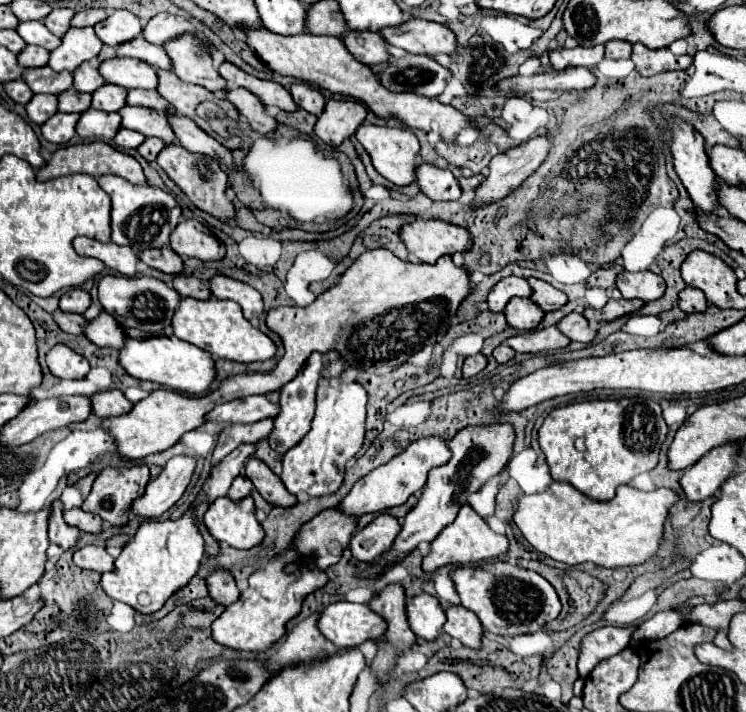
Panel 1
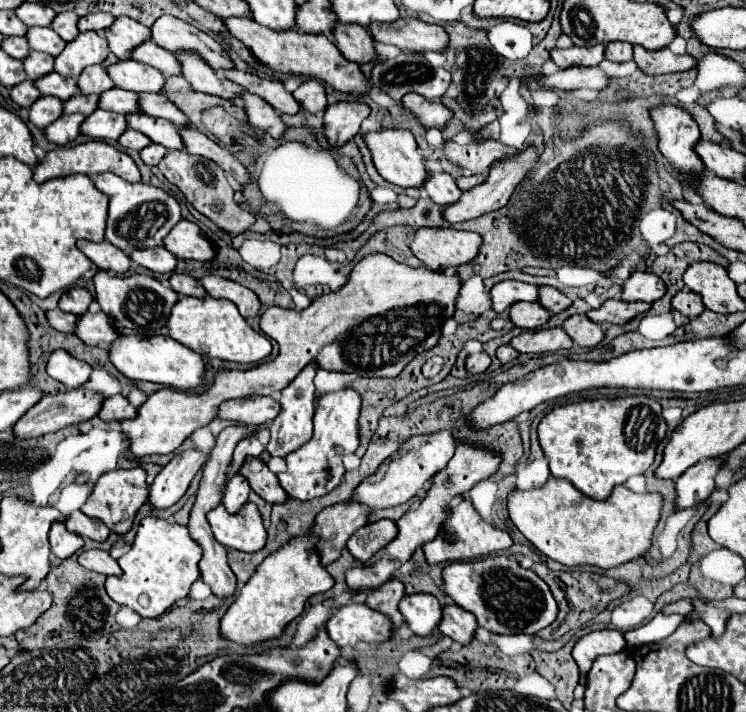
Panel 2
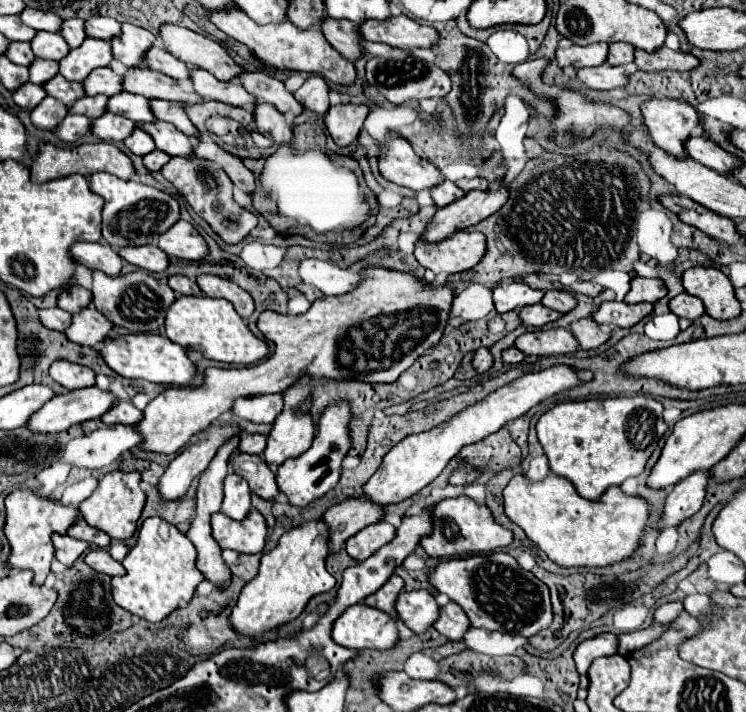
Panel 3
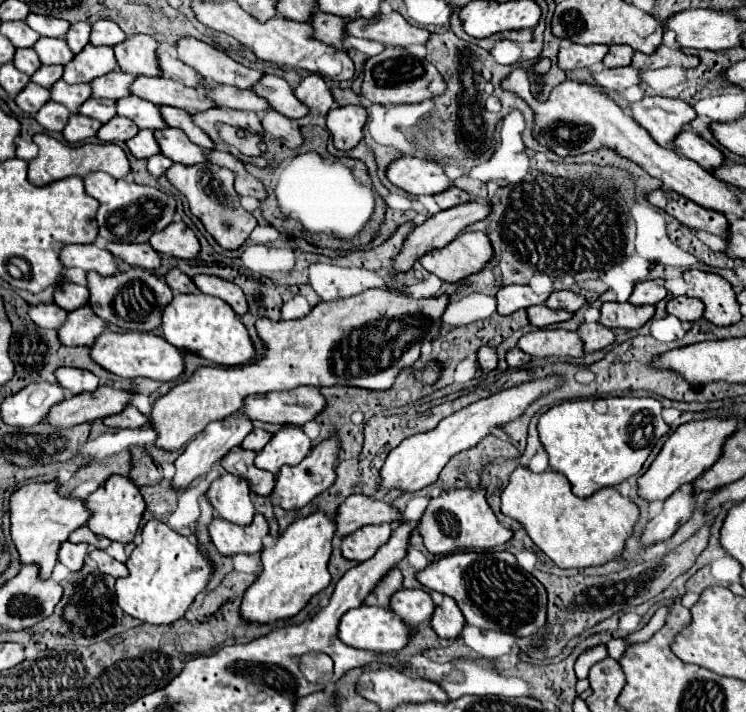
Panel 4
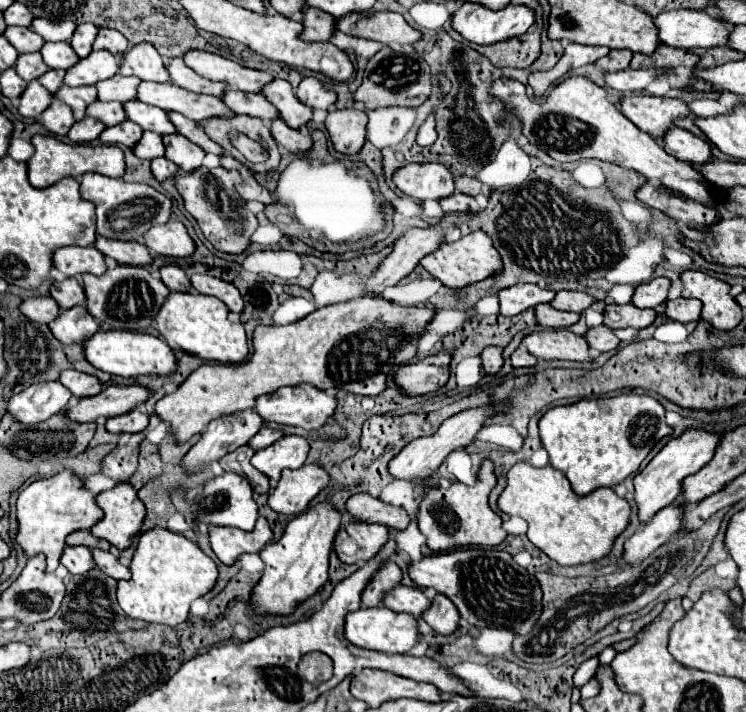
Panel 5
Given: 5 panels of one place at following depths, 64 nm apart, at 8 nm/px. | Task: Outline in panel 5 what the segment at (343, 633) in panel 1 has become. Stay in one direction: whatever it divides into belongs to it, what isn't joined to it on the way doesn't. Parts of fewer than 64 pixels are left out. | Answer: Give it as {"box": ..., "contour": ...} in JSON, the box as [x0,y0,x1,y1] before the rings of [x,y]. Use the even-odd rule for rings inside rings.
{"box":[346,606,418,654],"contour":[[[376,606],[376,608],[360,608],[352,614],[348,614],[346,618],[346,638],[360,646],[360,648],[368,648],[368,650],[380,650],[380,652],[398,652],[398,654],[406,654],[416,642],[418,642],[418,620],[410,614],[398,614],[392,612],[384,606]]]}

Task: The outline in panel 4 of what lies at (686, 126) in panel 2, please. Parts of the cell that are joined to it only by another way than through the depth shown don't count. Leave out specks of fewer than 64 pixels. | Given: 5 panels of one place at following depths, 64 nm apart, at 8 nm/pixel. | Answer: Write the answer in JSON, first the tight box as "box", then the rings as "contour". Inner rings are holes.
{"box":[630,96,696,148],"contour":[[[644,96],[642,100],[630,104],[630,112],[632,118],[664,148],[672,148],[674,136],[696,118],[694,108],[684,100],[662,96]]]}

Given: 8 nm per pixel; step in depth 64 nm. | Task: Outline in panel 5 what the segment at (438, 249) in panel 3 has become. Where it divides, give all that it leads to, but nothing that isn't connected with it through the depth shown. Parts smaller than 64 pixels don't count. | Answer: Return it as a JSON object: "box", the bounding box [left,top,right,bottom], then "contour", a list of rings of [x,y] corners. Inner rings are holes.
{"box":[420,232,502,288],"contour":[[[472,232],[468,236],[462,236],[458,242],[446,242],[442,248],[430,252],[420,262],[426,272],[430,272],[434,278],[438,278],[448,288],[464,288],[470,284],[476,284],[480,280],[486,280],[498,272],[502,272],[502,260],[498,250],[492,246],[492,240],[484,232]]]}

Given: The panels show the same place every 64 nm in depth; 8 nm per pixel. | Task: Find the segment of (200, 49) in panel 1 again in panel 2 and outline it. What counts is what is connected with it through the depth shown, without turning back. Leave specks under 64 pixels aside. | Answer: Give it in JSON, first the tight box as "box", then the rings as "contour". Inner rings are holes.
{"box":[176,52,242,100],"contour":[[[178,52],[176,58],[180,60],[182,74],[192,84],[192,90],[226,100],[238,100],[242,96],[242,86],[228,82],[222,74],[218,76],[216,72],[212,72],[212,68],[208,68],[208,64],[204,64],[204,60],[200,60],[198,56],[184,56],[182,52]]]}

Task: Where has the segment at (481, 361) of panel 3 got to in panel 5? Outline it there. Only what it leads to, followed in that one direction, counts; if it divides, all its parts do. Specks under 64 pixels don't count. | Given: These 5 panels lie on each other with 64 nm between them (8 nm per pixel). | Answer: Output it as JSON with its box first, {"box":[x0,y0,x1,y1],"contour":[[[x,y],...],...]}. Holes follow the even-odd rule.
{"box":[482,346,504,374],"contour":[[[488,346],[484,348],[482,352],[482,368],[486,374],[498,374],[502,364],[504,364],[504,358],[502,358],[502,348],[496,348],[496,346]]]}

